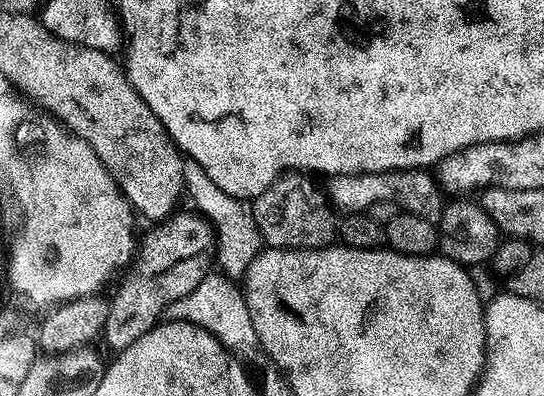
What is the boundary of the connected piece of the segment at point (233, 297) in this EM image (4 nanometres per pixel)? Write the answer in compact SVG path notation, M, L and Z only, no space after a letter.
M210 273L187 293L187 297L179 297L179 301L171 301L164 313L166 320L178 319L191 325L199 325L207 329L218 341L238 358L251 359L260 354L258 333L255 331L253 314L246 303L242 288L234 281L220 273Z

